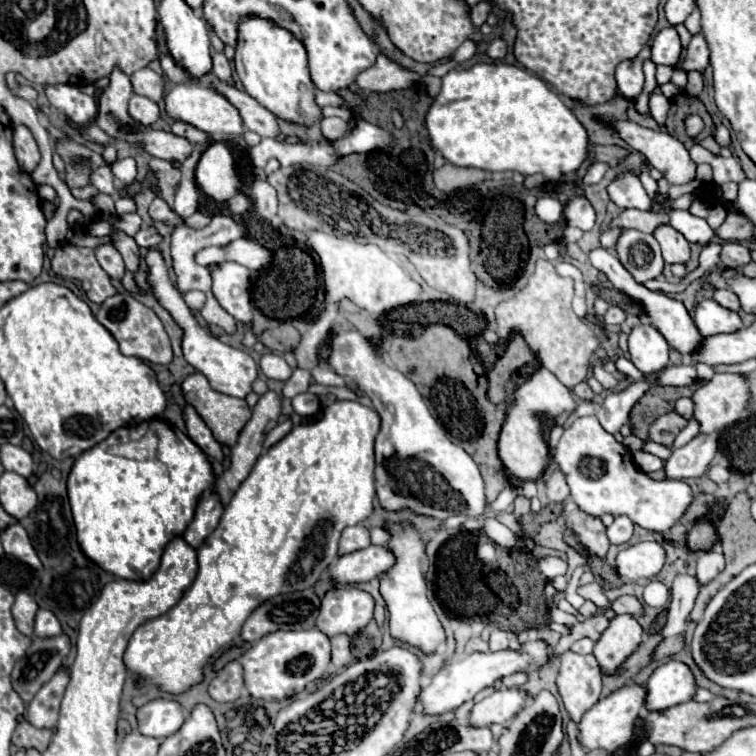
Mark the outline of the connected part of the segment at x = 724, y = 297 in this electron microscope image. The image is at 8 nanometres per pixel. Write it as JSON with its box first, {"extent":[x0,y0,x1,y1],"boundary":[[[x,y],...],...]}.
{"extent":[713,289,739,311],"boundary":[[[715,289],[713,299],[715,299],[721,307],[725,307],[725,309],[739,311],[739,299],[737,299],[737,297],[735,297],[735,293],[731,293],[729,289]]]}

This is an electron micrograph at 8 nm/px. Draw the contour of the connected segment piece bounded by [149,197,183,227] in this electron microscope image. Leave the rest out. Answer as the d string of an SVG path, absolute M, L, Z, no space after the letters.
M157 197L151 207L149 207L149 217L157 223L163 223L163 225L169 225L169 227L177 227L177 225L183 225L183 221L179 221L179 217L173 217L173 209L161 199Z

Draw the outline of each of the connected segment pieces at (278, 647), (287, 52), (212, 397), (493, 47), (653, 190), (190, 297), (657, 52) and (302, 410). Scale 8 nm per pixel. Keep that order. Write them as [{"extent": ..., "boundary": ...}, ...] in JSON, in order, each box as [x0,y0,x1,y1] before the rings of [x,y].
[{"extent":[239,627,331,701],"boundary":[[[317,627],[305,631],[273,631],[251,645],[239,661],[245,669],[245,687],[251,697],[283,701],[305,689],[307,683],[313,683],[325,675],[331,663],[329,637]]]},{"extent":[233,15,319,125],"boundary":[[[243,15],[239,19],[233,61],[245,91],[265,109],[285,121],[295,121],[303,125],[313,125],[315,121],[319,121],[319,107],[313,101],[315,85],[307,69],[307,51],[305,45],[291,31],[287,31],[273,19]]]},{"extent":[181,373,251,447],"boundary":[[[193,373],[193,375],[189,375],[189,377],[183,381],[181,389],[183,389],[185,401],[191,403],[191,405],[197,409],[197,413],[201,415],[201,419],[205,421],[205,425],[211,429],[213,437],[215,437],[221,445],[233,447],[233,445],[237,443],[237,439],[239,439],[239,433],[243,431],[243,427],[245,427],[247,421],[251,419],[251,409],[249,409],[247,401],[215,391],[215,389],[209,385],[209,381],[207,381],[207,377],[205,377],[203,373]]]},{"extent":[487,39,507,59],"boundary":[[[493,39],[493,41],[489,43],[489,47],[487,47],[487,55],[489,55],[491,59],[503,59],[505,53],[507,53],[507,45],[505,45],[503,39]]]},{"extent":[641,167,657,199],"boundary":[[[649,167],[643,169],[643,173],[641,173],[641,183],[643,183],[645,191],[649,193],[649,197],[651,197],[651,199],[657,199],[657,181],[653,181],[653,179],[649,177]]]},{"extent":[185,291,205,313],"boundary":[[[189,291],[189,293],[185,293],[185,303],[191,307],[193,313],[197,313],[203,307],[203,303],[205,303],[205,293]]]},{"extent":[651,27,681,67],"boundary":[[[667,27],[667,29],[661,29],[657,33],[657,37],[653,39],[653,45],[651,45],[651,59],[657,63],[657,65],[669,65],[669,67],[677,67],[679,63],[679,57],[681,57],[681,41],[679,41],[679,35],[673,27]]]},{"extent":[291,393,321,417],"boundary":[[[299,393],[293,397],[291,403],[293,403],[295,413],[299,413],[301,417],[313,417],[321,409],[317,395],[311,395],[311,393]]]}]

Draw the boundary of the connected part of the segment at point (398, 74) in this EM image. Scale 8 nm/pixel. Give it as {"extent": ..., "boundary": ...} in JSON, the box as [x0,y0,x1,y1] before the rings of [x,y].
{"extent":[355,55,415,91],"boundary":[[[385,55],[377,57],[377,63],[355,77],[355,85],[359,91],[399,91],[415,85],[415,75],[411,71],[401,69]]]}

